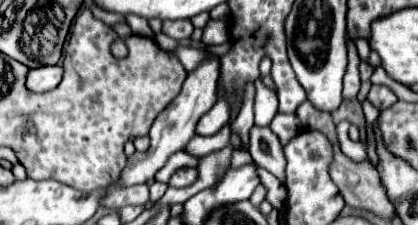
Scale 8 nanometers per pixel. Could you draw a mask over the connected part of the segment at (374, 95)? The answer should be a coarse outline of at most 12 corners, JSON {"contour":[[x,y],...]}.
{"contour":[[373,85],[367,101],[379,111],[397,101],[389,87]]}

